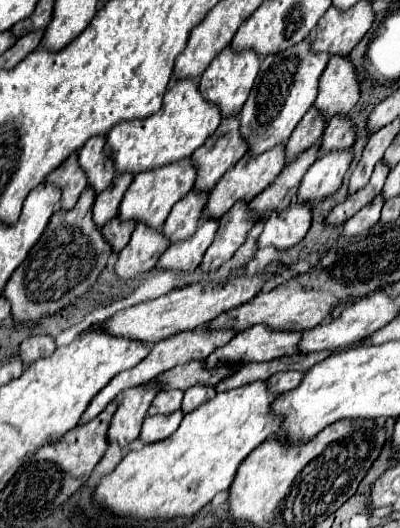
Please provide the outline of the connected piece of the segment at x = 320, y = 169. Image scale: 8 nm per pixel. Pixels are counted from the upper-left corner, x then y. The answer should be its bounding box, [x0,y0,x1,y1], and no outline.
[298,149,352,201]

